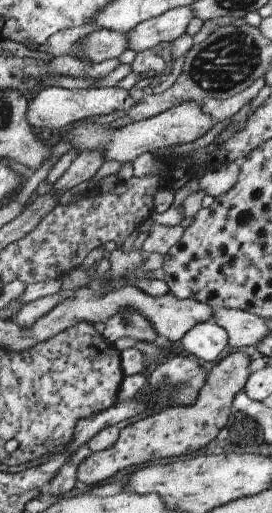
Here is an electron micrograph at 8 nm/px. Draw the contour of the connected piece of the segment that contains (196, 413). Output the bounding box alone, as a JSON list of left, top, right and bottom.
[77,350,251,484]

